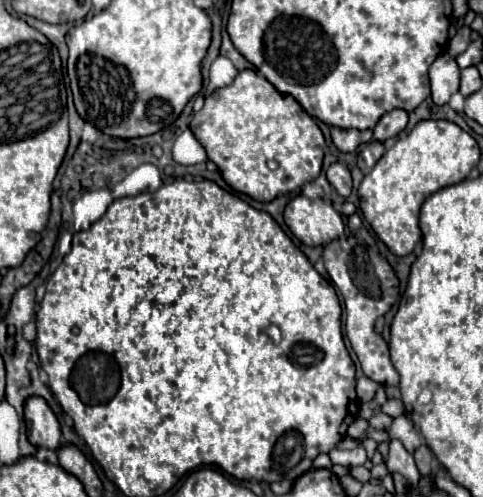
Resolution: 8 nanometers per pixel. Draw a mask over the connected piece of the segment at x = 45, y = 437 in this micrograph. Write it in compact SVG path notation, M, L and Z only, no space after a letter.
M29 396L25 400L25 424L27 438L33 446L47 446L51 450L61 446L59 422L43 398Z

